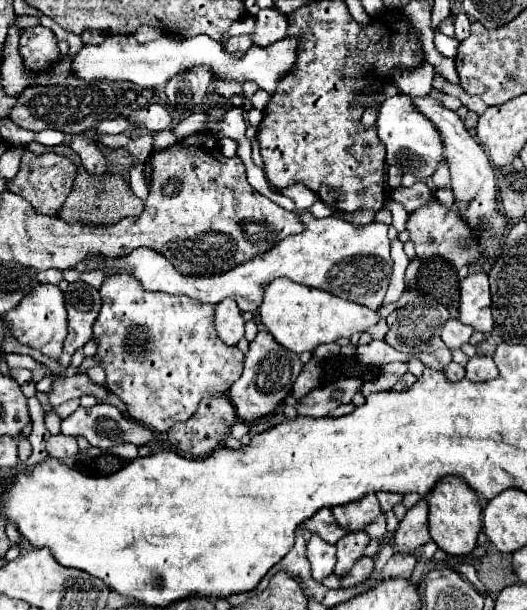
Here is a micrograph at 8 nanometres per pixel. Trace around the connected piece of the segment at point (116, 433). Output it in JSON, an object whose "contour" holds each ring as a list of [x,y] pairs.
{"contour":[[[94,405],[90,409],[84,409],[84,407],[78,407],[70,417],[66,417],[62,421],[62,433],[64,435],[82,435],[88,439],[88,443],[92,447],[98,447],[102,451],[114,447],[114,445],[120,445],[120,443],[132,443],[136,447],[140,445],[148,445],[152,443],[156,437],[154,437],[154,431],[138,421],[132,421],[130,417],[126,419],[116,407],[112,405]]]}

